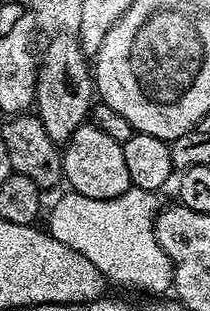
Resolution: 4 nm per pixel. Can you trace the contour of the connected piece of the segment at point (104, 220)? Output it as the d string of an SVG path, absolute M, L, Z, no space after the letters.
M129 187L125 194L117 198L102 200L85 198L85 194L80 192L64 192L64 196L52 206L45 223L46 231L57 238L57 242L65 242L65 246L77 250L77 254L85 254L85 258L89 258L89 262L93 262L93 266L97 266L97 270L101 270L103 277L112 285L125 284L133 288L144 288L147 292L163 292L172 287L171 260L155 237L155 217L161 208L158 200L160 197L156 193Z

